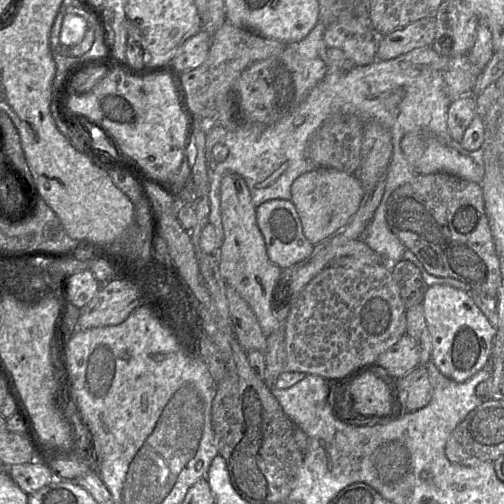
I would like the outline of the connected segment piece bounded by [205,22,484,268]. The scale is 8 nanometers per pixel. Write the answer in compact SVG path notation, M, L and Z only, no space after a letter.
M318 22L314 29L301 41L286 44L306 59L321 59L327 66L325 77L309 92L303 102L289 115L268 127L251 127L228 130L214 125L207 133L205 154L211 154L217 143L226 145L229 154L224 162L217 163L209 181L209 223L224 241L221 218L221 180L228 173L241 176L251 195L255 208L273 200L290 200L292 183L301 175L316 167L306 158L307 143L317 129L332 116L352 114L364 124L376 121L391 133L392 154L385 176L385 189L378 207L363 234L366 245L380 254L390 268L403 259L405 246L389 229L385 213L390 195L401 185L419 176L407 161L401 150L401 140L409 132L425 131L436 135L444 144L460 154L472 158L479 166L484 166L480 150L469 151L459 147L452 139L447 127L447 113L450 105L462 97L472 97L473 87L482 70L478 69L467 54L447 57L437 54L432 47L421 47L394 59L375 60L366 66L356 66L347 72L330 72L328 68L328 47L324 42L327 26Z

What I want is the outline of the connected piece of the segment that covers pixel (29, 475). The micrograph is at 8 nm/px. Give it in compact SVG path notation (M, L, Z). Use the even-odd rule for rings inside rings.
M39 461L5 466L7 473L18 487L30 495L55 479L54 474Z

